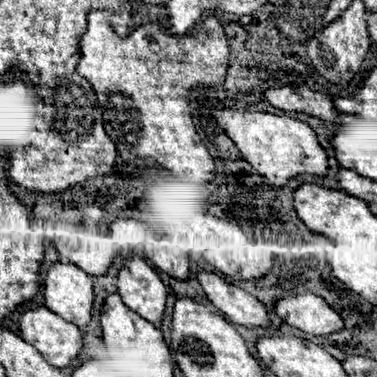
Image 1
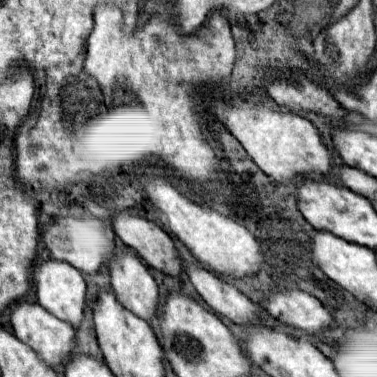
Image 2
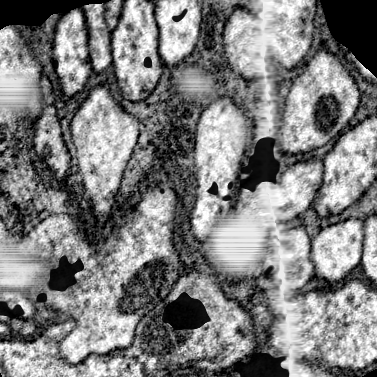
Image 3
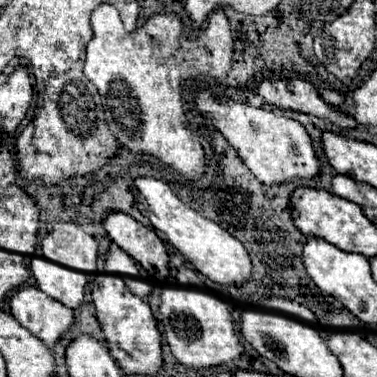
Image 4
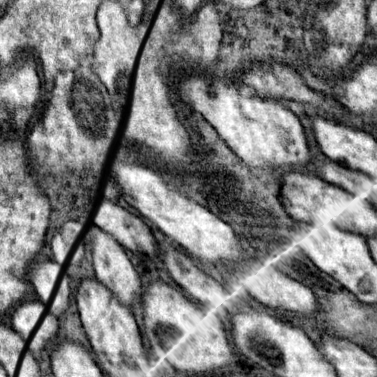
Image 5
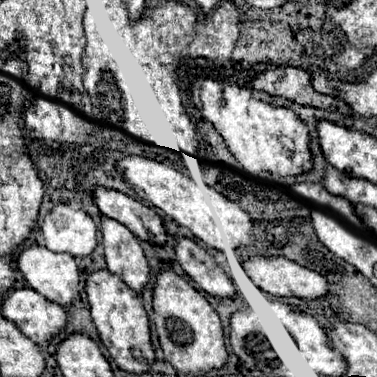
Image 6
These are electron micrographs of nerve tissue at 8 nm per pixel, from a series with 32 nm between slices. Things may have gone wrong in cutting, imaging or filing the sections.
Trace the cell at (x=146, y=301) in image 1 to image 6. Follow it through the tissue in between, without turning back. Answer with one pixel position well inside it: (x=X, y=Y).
(x=124, y=255)

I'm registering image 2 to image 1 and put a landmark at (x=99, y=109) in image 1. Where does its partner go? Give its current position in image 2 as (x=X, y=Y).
(x=105, y=109)

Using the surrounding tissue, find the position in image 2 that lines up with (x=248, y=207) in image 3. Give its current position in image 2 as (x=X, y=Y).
(x=148, y=233)

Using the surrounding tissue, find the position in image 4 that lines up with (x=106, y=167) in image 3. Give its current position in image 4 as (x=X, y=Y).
(x=249, y=137)

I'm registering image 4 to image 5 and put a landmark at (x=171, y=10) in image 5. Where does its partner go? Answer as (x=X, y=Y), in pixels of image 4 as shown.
(x=181, y=17)

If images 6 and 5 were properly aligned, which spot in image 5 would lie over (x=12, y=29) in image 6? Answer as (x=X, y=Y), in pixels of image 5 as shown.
(x=25, y=26)

